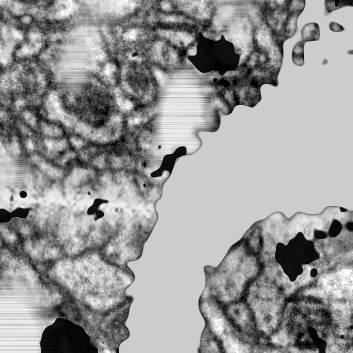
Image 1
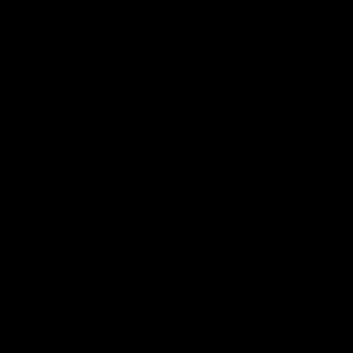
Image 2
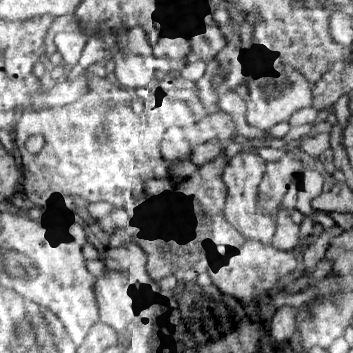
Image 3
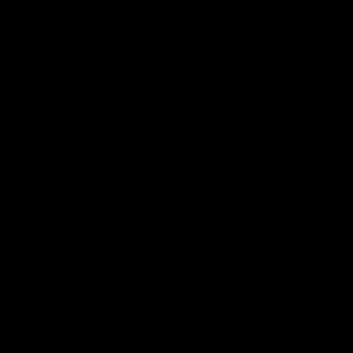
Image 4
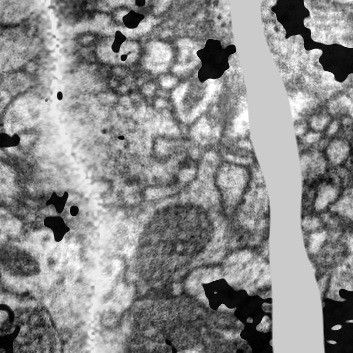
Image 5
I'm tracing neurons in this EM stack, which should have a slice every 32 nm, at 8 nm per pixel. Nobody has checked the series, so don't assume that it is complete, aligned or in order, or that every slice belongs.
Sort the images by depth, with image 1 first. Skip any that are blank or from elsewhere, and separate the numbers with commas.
1, 3, 5

